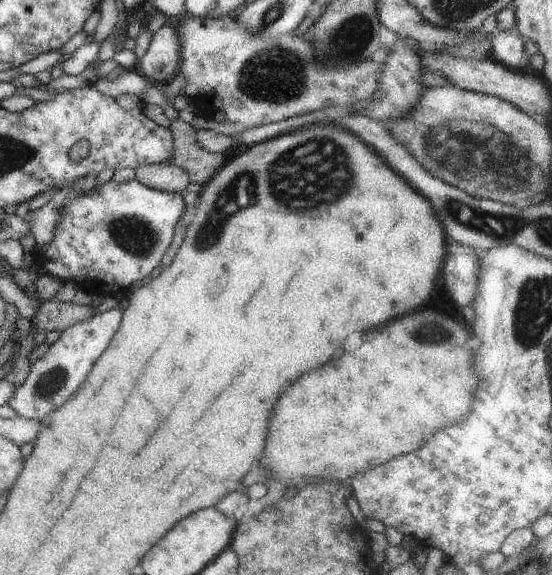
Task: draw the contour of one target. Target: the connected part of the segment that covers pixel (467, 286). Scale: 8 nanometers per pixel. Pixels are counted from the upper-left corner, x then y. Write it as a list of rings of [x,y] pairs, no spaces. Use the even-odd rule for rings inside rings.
[[[447,240],[441,271],[442,283],[448,297],[452,297],[452,301],[460,305],[460,308],[466,305],[470,307],[475,295],[478,274],[474,251],[470,247]]]

